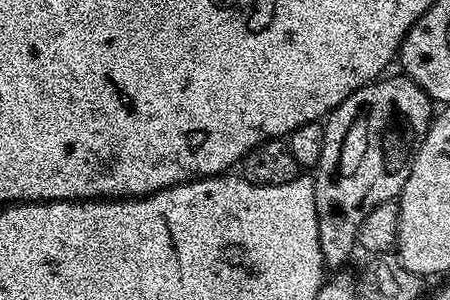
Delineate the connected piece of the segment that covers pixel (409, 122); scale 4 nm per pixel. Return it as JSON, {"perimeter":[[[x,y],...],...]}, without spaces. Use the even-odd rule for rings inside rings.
{"perimeter":[[[405,75],[398,77],[383,76],[381,79],[358,89],[344,103],[340,103],[325,118],[324,155],[316,166],[319,178],[331,177],[334,181],[315,180],[316,219],[320,231],[320,251],[322,264],[327,270],[342,271],[347,268],[354,245],[359,244],[362,225],[366,217],[380,203],[388,203],[401,198],[404,183],[410,177],[410,164],[418,151],[426,132],[430,130],[432,120],[432,102],[430,96],[417,83]]]}

